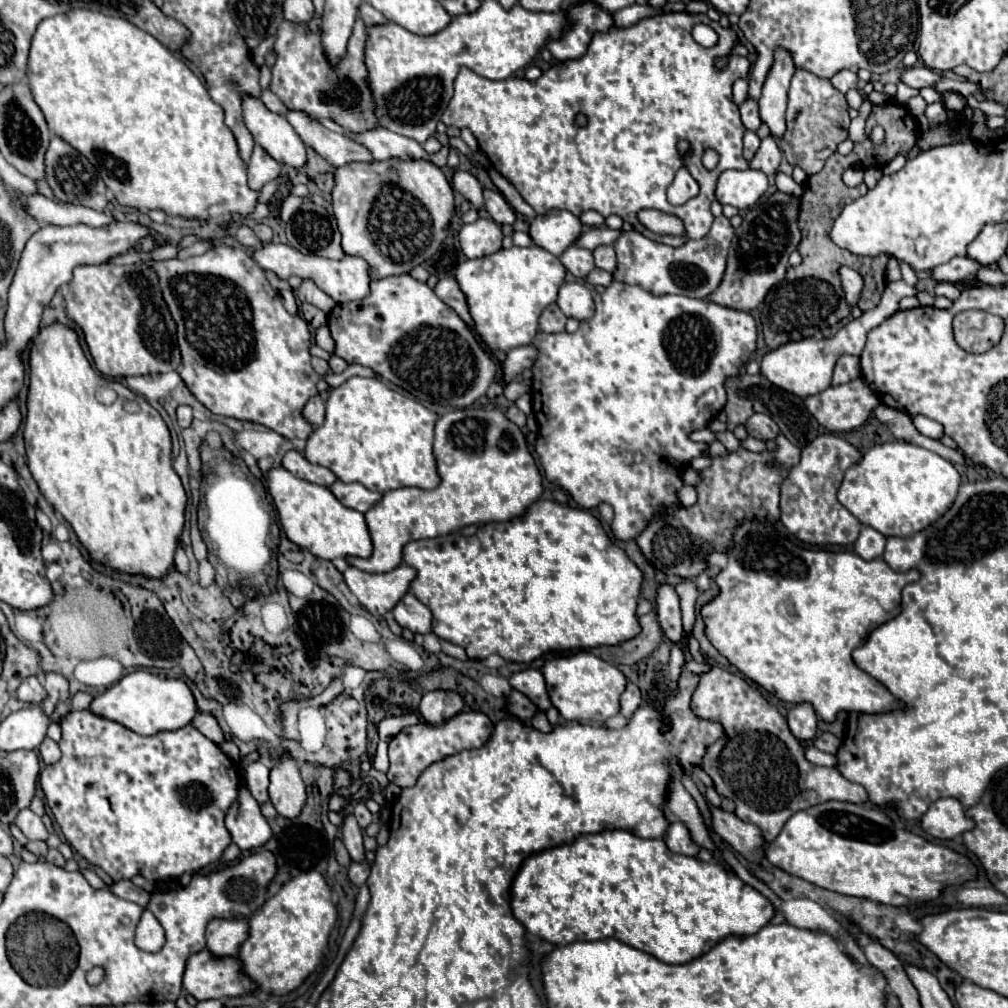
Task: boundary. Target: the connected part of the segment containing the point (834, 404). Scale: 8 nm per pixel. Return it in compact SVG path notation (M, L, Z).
M859 377L851 383L827 387L825 391L807 397L805 405L809 413L819 421L819 425L837 433L863 425L871 411L879 405L879 399Z

